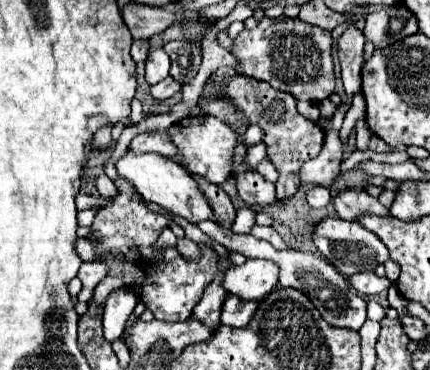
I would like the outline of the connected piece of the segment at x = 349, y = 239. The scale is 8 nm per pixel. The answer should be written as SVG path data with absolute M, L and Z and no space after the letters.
M325 218L315 224L313 242L319 252L345 276L353 276L357 272L373 272L379 264L389 260L389 252L385 244L369 230L365 230L359 222L347 222L341 218Z

